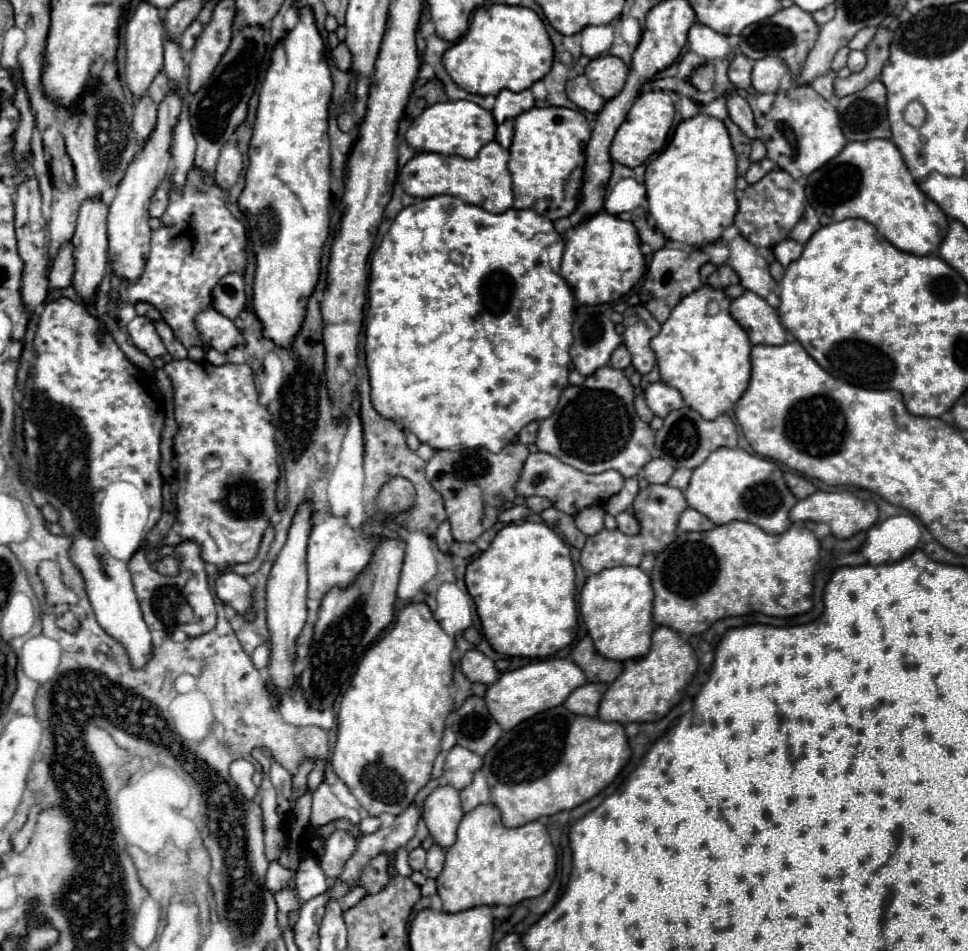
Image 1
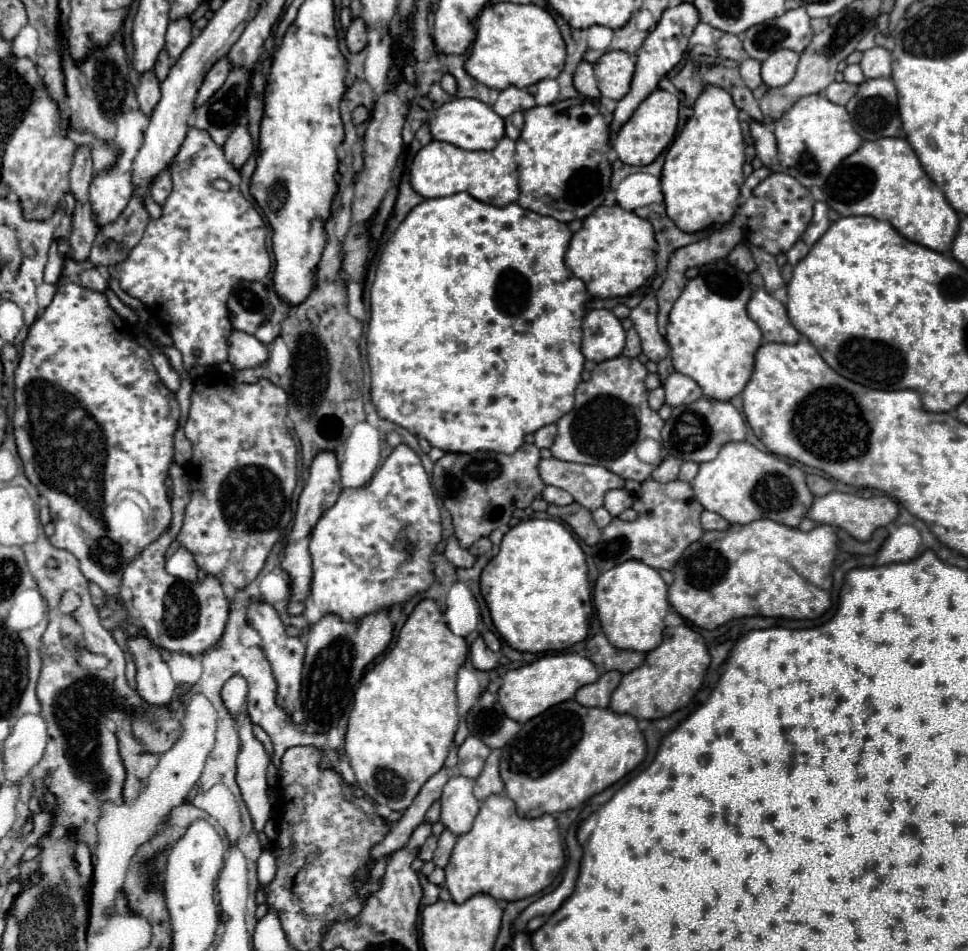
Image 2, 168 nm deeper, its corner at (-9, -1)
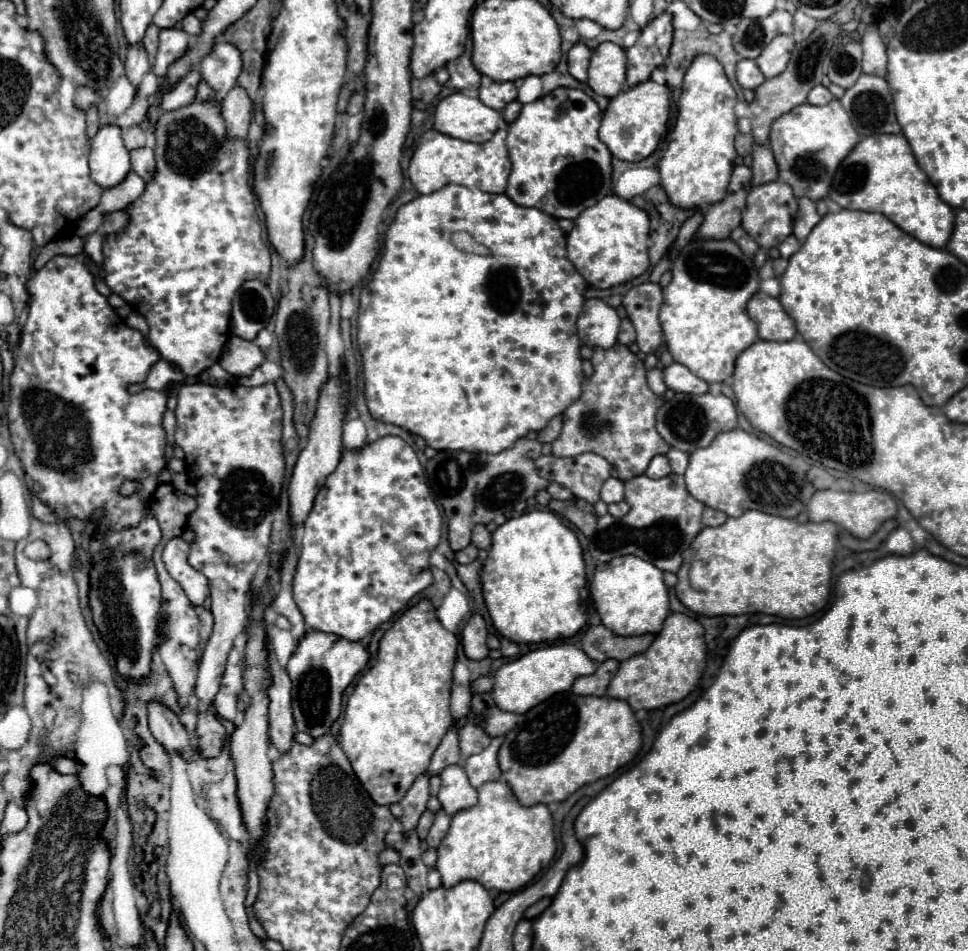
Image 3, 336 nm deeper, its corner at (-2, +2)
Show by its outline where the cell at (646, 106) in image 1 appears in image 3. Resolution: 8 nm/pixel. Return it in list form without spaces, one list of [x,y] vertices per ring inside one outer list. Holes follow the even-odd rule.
[[[652,79],[638,83],[636,87],[624,89],[610,101],[598,135],[616,159],[642,161],[656,151],[662,135],[666,133],[668,109],[670,109],[670,91],[666,85],[658,85]]]

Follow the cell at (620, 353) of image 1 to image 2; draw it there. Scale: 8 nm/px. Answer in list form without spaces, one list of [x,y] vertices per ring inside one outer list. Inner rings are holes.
[[[633,328],[627,330],[627,344],[625,344],[623,354],[629,356],[629,358],[637,358],[641,354],[641,342],[639,342],[639,336]]]

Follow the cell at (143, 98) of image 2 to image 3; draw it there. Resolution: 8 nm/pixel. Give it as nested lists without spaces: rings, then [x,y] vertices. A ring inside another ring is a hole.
[[[134,45],[128,47],[128,57],[126,57],[126,77],[130,79],[130,83],[134,85],[134,89],[140,87],[142,77],[150,71],[150,63],[148,63],[148,55],[144,51],[142,45]]]

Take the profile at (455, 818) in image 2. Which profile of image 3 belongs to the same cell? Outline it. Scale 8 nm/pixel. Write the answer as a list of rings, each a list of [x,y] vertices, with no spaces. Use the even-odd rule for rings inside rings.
[[[450,765],[440,773],[442,787],[438,793],[438,799],[442,803],[442,809],[452,817],[458,811],[464,811],[478,801],[476,789],[468,783],[468,777],[460,765]]]

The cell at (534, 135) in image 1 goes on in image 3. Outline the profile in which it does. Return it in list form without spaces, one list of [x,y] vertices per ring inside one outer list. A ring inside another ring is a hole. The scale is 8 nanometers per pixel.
[[[558,87],[552,93],[522,107],[518,119],[508,125],[508,153],[512,161],[512,173],[508,177],[506,195],[522,207],[536,207],[556,219],[576,219],[584,209],[596,205],[610,193],[612,177],[612,153],[598,137],[600,109],[592,97],[582,89]]]

